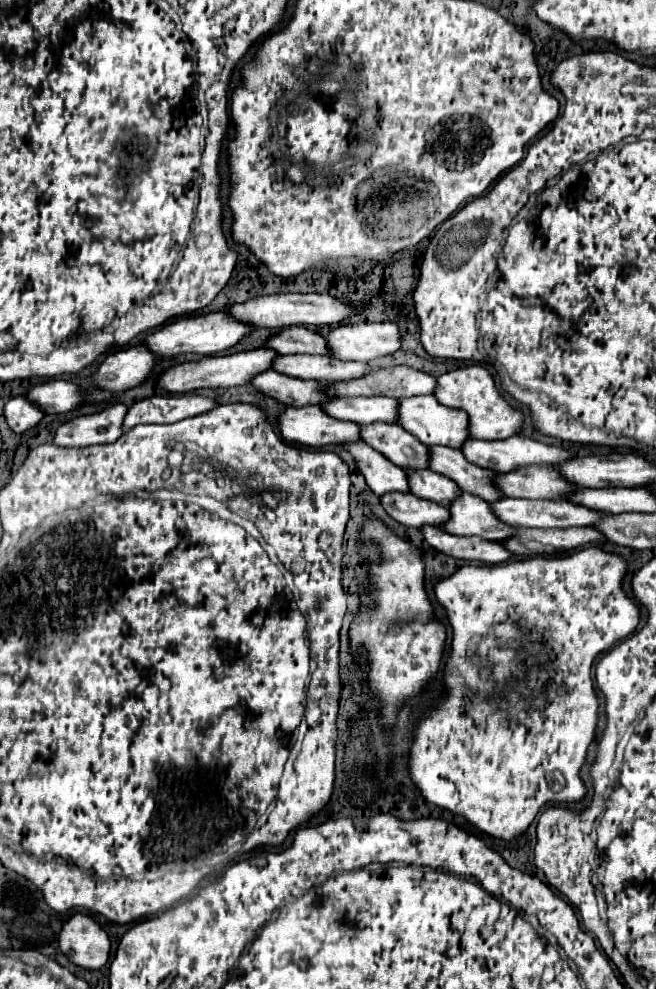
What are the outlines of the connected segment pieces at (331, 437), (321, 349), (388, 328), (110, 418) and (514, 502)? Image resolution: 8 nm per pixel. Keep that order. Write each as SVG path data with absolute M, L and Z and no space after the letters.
M284 407L278 415L278 429L290 443L326 447L346 441L358 441L358 423L338 421L326 415L320 407Z
M292 325L286 329L280 329L280 333L266 339L264 347L276 347L280 355L286 353L310 353L310 355L328 355L326 339L308 327Z
M348 323L334 327L328 335L332 357L344 361L372 361L400 349L400 331L394 323Z
M112 405L100 413L80 415L62 423L54 433L58 447L88 447L96 443L112 443L122 435L122 419L126 405Z
M504 497L500 503L492 503L492 509L504 523L512 523L512 527L588 527L600 519L598 511L590 511L586 507L574 505L566 499L512 499Z

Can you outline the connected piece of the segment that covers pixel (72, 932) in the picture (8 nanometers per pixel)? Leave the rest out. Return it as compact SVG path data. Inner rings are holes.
M74 913L60 931L60 951L84 969L100 969L110 955L110 939L102 927L82 913Z

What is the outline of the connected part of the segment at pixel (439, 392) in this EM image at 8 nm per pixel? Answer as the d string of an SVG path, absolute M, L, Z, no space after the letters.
M470 365L470 367L460 367L454 371L448 371L438 377L436 383L436 395L434 395L442 405L448 405L452 409L462 409L468 413L468 431L472 439L506 439L510 435L516 435L522 425L522 413L512 409L498 393L492 375L480 367L480 365Z

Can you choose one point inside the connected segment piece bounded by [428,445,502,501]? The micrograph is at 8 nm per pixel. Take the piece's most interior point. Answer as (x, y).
(447, 461)

